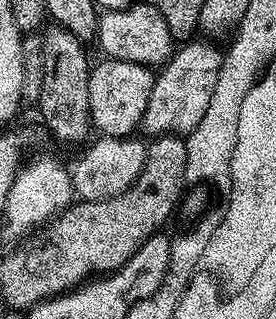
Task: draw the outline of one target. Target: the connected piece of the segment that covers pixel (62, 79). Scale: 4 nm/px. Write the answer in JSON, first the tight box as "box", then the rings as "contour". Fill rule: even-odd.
{"box":[37,26,93,145],"contour":[[[51,26],[42,33],[42,37],[43,77],[37,109],[43,115],[44,126],[61,143],[82,145],[88,139],[86,136],[93,132],[89,110],[89,74],[93,67],[92,61],[87,61],[87,52],[83,49],[86,48],[84,41],[78,40],[69,30]]]}

